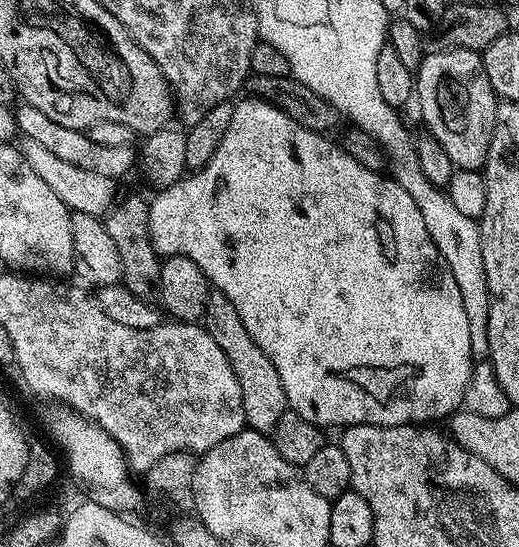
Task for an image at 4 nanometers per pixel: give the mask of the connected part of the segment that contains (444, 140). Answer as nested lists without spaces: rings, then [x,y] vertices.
[[[464,48],[424,55],[414,73],[415,95],[419,112],[427,123],[426,131],[445,146],[445,154],[456,169],[482,169],[493,134],[493,118],[497,97],[489,86],[480,53]]]

